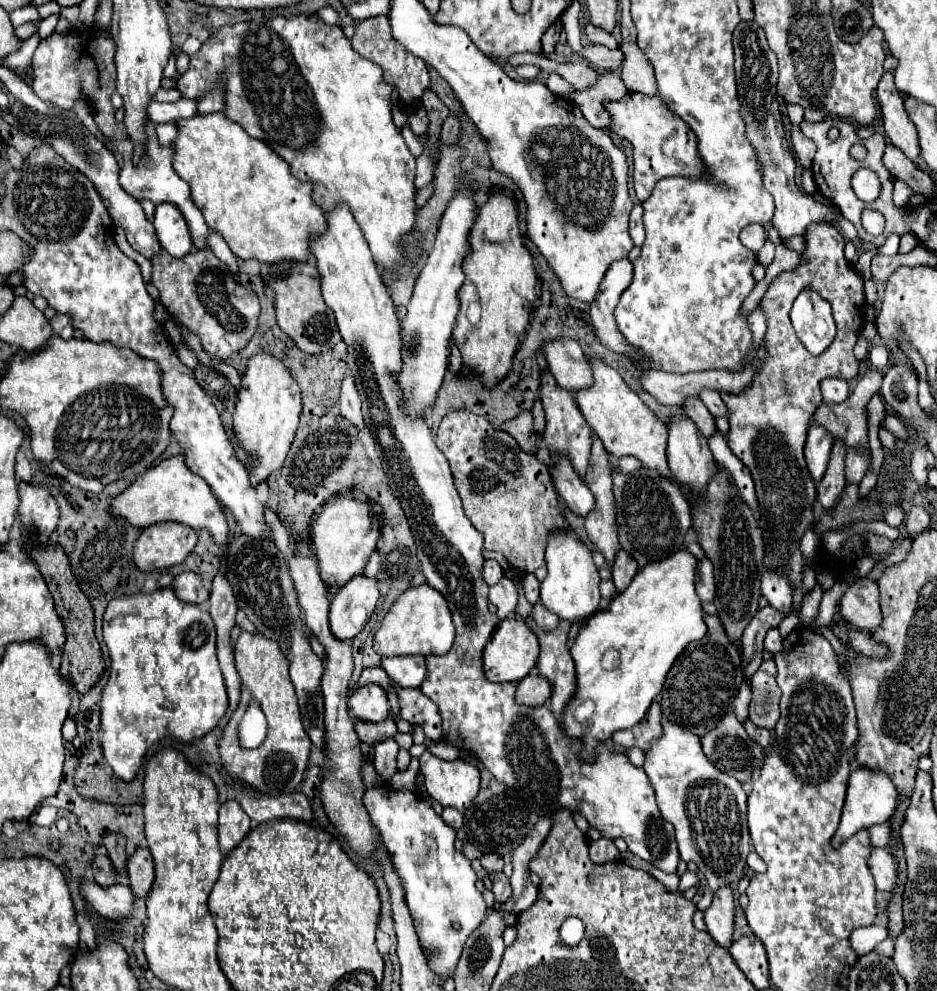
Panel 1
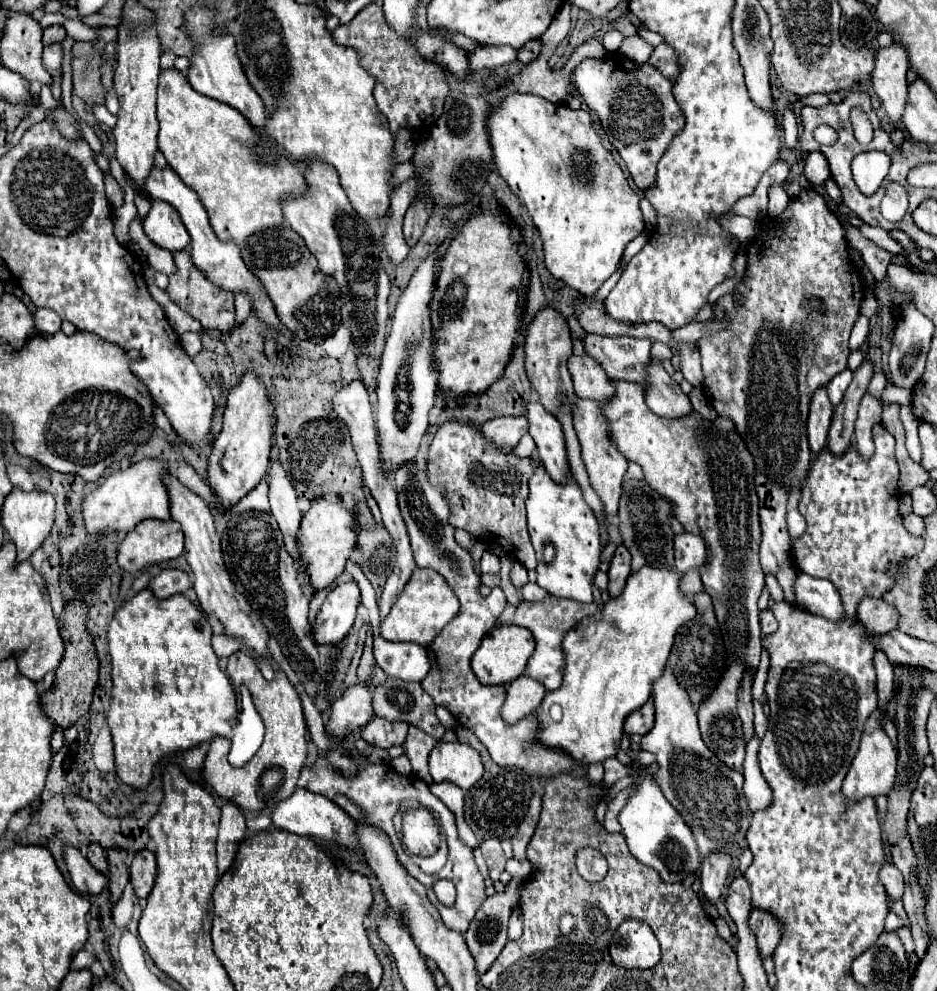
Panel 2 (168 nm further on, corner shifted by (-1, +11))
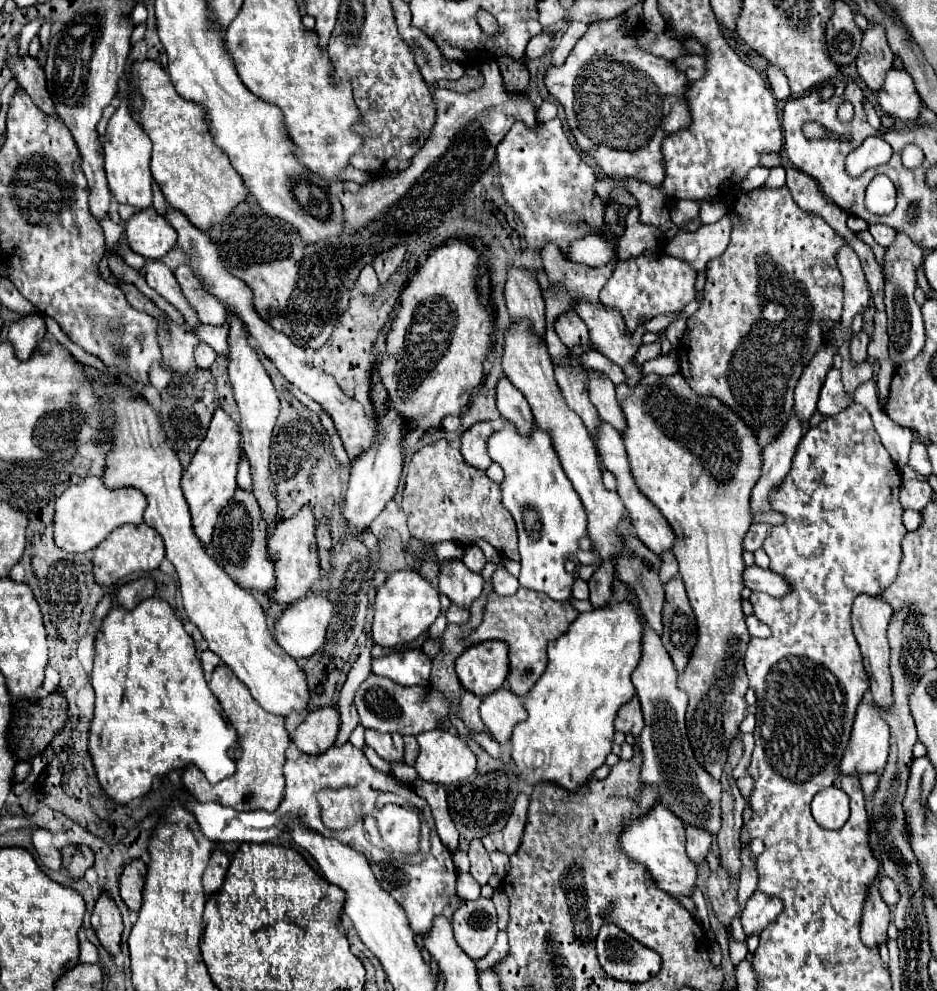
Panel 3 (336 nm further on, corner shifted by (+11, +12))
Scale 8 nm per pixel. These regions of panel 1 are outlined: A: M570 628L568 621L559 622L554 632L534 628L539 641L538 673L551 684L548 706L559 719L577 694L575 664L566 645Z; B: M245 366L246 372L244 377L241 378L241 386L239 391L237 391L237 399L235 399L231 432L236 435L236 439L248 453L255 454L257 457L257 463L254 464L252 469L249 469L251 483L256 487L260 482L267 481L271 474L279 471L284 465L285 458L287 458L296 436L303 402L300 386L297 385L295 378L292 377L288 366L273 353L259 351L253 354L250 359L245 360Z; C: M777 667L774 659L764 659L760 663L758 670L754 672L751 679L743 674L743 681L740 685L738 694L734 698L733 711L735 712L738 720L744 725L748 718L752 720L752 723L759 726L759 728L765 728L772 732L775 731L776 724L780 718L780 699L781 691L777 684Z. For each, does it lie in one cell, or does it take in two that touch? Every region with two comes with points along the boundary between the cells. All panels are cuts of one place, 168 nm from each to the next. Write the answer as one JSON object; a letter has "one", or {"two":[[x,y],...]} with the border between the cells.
{"A":"one","B":"one","C":{"two":[[748,680],[751,687],[751,700],[748,705],[749,717]]}}

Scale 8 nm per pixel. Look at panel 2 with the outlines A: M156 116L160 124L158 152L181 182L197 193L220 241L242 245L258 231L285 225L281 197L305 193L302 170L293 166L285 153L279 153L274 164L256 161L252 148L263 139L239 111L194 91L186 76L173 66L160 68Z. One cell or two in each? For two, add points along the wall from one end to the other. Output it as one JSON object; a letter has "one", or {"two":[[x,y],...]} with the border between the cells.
{"A":"one"}

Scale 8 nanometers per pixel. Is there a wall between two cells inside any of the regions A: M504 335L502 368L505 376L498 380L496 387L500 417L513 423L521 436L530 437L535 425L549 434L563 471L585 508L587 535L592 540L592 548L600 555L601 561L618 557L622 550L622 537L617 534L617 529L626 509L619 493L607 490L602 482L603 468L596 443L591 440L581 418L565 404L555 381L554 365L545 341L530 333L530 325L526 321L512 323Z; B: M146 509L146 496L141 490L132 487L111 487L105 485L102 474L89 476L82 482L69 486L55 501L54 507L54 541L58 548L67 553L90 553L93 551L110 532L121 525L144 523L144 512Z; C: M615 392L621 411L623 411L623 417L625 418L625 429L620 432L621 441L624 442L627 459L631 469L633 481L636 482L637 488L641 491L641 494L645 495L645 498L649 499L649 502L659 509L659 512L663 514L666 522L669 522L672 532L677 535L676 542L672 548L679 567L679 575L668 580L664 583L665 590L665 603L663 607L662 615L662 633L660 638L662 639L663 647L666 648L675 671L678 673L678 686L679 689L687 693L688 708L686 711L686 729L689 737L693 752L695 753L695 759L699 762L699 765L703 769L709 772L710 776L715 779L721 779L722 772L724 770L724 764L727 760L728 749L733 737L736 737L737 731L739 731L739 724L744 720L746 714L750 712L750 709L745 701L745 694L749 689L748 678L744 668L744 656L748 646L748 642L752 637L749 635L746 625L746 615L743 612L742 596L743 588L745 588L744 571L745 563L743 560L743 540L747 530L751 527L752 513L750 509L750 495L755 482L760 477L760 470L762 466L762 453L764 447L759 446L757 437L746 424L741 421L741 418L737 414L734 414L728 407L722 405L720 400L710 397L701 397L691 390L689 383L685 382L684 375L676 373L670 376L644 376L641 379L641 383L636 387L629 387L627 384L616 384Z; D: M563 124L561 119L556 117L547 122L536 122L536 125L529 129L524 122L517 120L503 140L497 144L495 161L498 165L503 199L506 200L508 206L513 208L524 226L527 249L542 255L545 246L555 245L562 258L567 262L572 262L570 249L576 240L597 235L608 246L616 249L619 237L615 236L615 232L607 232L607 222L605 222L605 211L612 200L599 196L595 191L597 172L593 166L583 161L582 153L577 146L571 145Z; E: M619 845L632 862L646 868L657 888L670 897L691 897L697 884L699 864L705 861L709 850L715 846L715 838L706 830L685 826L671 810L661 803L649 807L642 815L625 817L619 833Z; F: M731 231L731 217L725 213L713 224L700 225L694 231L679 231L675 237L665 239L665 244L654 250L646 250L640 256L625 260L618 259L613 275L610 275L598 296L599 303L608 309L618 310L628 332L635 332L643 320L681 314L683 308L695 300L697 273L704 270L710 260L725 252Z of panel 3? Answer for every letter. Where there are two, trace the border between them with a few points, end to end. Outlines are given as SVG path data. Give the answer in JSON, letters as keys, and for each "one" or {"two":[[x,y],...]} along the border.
{"A":{"two":[[504,377],[522,394],[536,424]]},"B":"one","C":{"two":[[679,574],[695,616],[697,636],[690,658],[682,672],[678,675]]},"D":"one","E":{"two":[[686,826],[685,853],[697,868]]},"F":{"two":[[663,246],[671,255],[684,259],[698,271]]}}

